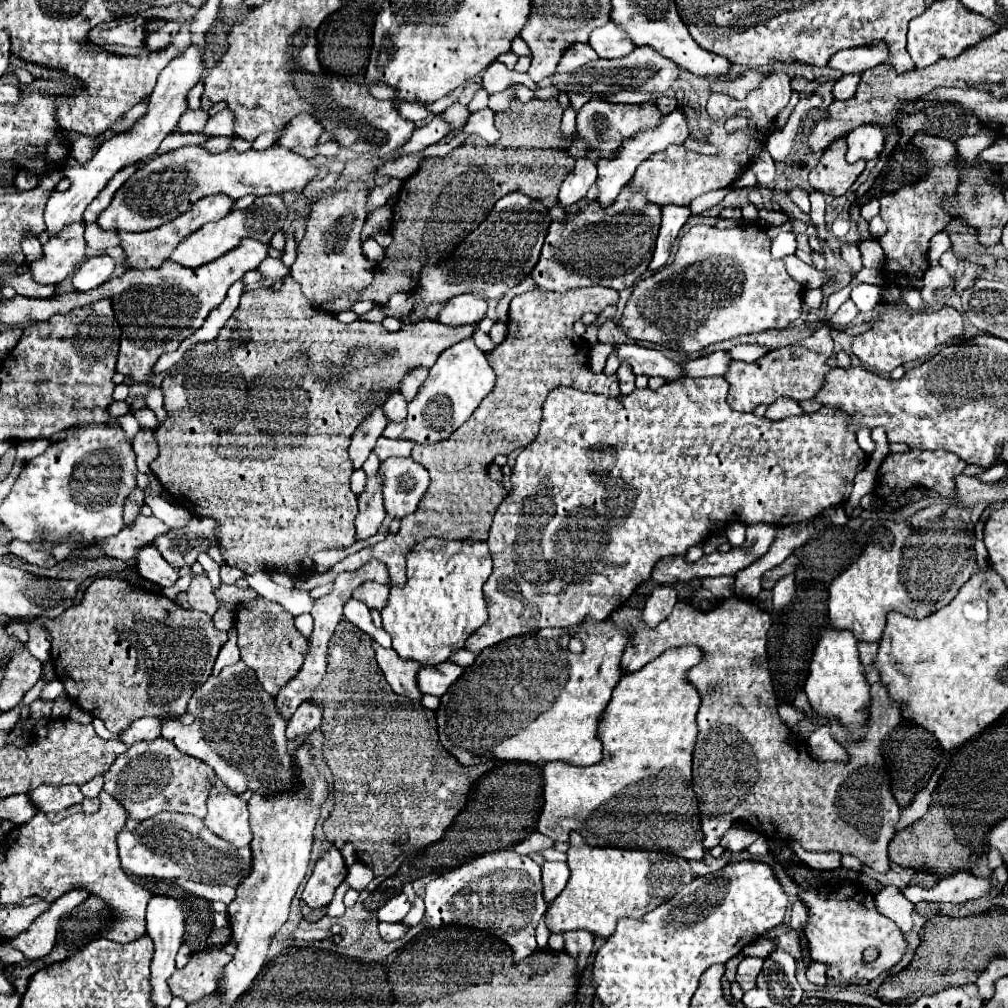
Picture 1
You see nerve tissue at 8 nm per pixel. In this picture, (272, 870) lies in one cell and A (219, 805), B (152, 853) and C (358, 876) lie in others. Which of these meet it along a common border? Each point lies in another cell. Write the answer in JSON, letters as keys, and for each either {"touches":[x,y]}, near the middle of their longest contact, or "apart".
{"A":{"touches":[249,822]},"B":{"touches":[252,865]},"C":"apart"}

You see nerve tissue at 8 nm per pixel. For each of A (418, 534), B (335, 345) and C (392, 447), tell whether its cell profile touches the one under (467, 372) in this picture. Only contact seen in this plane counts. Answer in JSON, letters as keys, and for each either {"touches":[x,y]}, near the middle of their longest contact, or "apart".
{"A":{"touches":[472,413]},"B":{"touches":[446,348]},"C":{"touches":[398,438]}}

